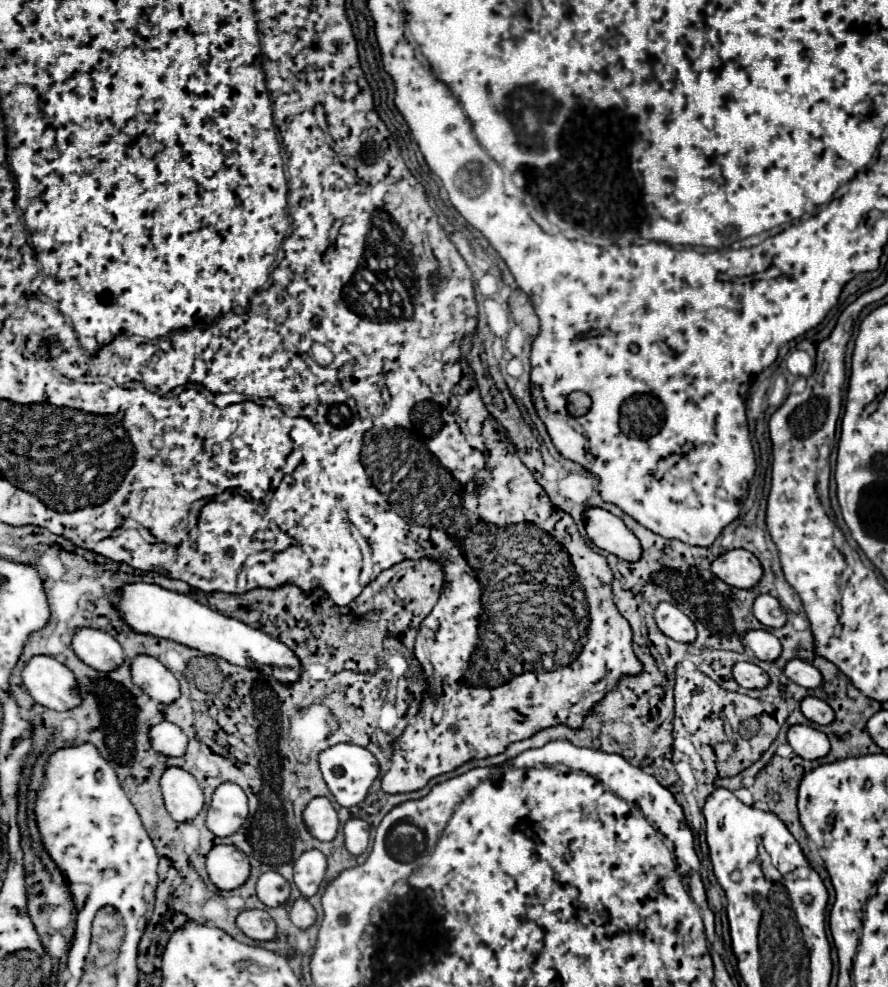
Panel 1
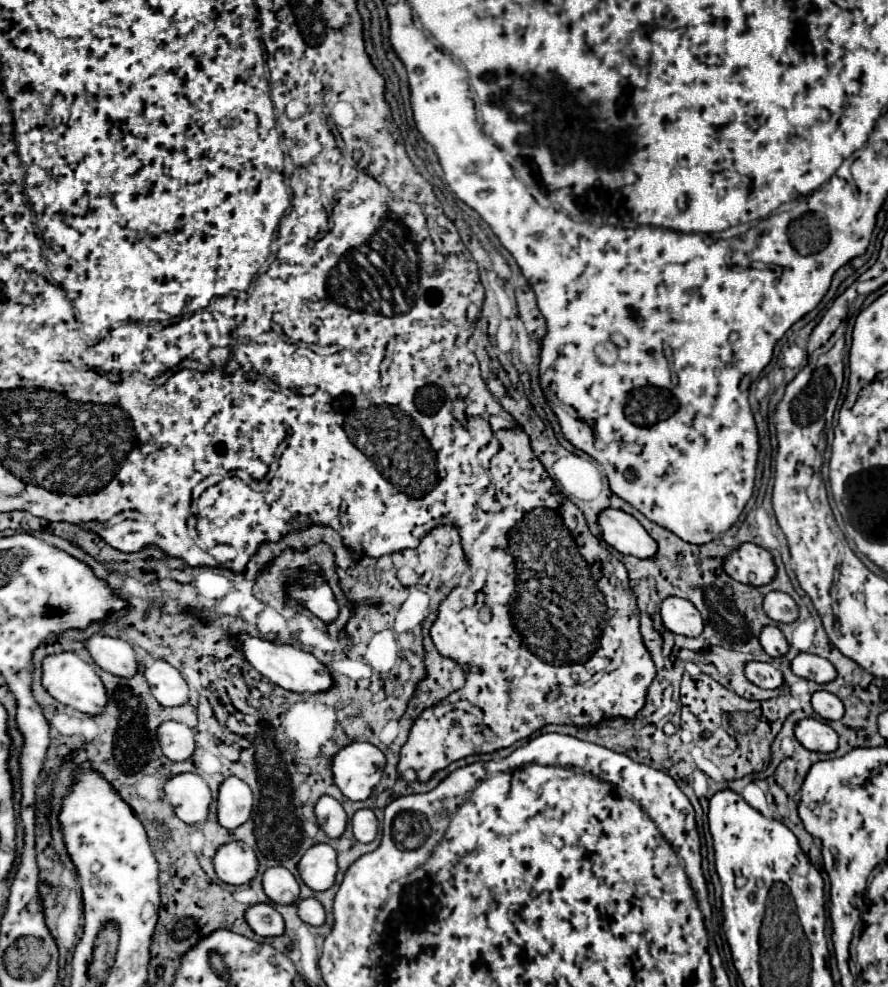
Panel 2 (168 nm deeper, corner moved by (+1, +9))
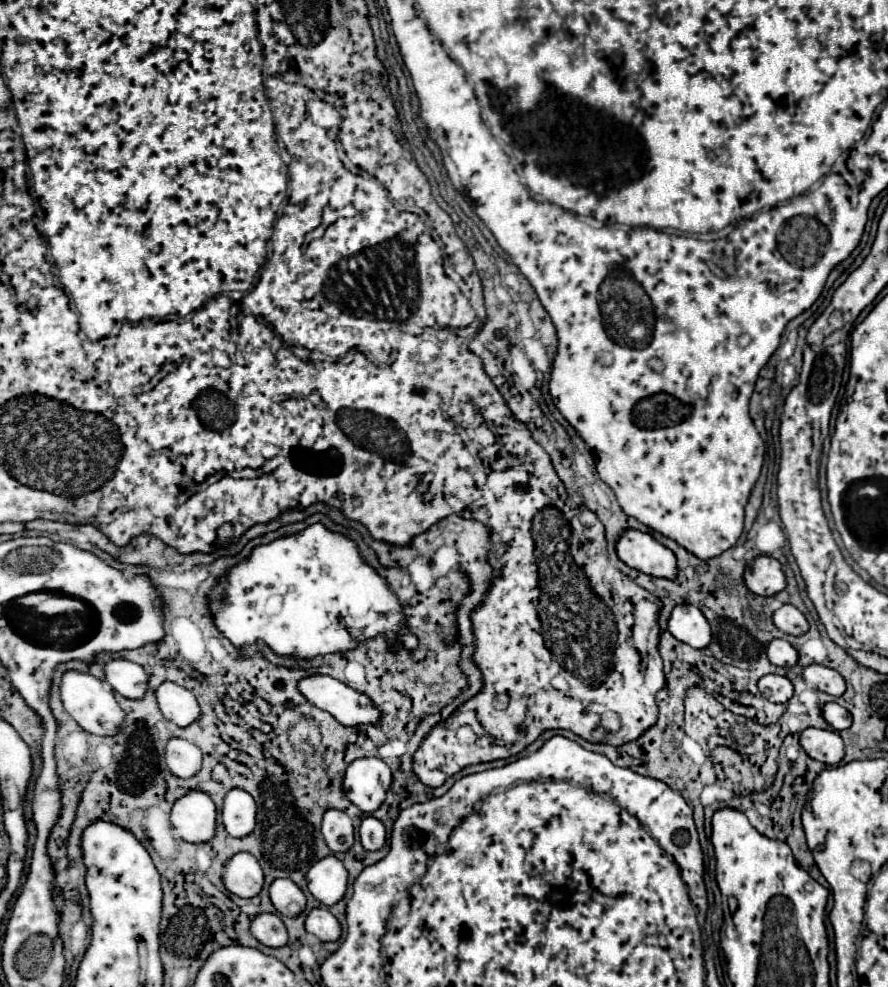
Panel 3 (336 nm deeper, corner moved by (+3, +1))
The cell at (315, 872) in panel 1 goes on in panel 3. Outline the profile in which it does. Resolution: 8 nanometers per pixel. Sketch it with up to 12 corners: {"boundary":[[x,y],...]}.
{"boundary":[[333,855],[313,863],[307,889],[335,905],[347,889],[347,871]]}

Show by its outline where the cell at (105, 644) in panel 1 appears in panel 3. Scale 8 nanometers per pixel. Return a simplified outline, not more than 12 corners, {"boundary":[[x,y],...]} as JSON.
{"boundary":[[127,659],[107,661],[105,681],[115,693],[141,699],[147,673]]}

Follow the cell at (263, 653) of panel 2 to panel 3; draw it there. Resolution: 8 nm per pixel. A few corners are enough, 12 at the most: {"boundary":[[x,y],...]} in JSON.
{"boundary":[[329,675],[303,677],[297,689],[341,725],[375,723],[367,695]]}

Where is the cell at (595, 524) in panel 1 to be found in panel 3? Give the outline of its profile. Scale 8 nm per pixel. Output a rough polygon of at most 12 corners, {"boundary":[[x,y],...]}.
{"boundary":[[623,531],[615,551],[641,573],[673,579],[675,555],[649,533]]}

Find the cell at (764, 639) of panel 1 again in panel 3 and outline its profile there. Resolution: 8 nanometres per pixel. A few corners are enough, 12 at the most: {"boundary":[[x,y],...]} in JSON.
{"boundary":[[773,639],[767,657],[777,667],[791,667],[799,653],[785,639]]}

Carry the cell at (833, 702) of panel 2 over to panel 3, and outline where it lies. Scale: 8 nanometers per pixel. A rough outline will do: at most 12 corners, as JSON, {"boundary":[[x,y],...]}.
{"boundary":[[825,703],[823,719],[833,729],[847,729],[851,715],[837,703]]}

